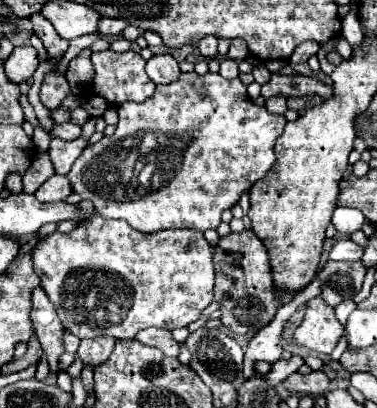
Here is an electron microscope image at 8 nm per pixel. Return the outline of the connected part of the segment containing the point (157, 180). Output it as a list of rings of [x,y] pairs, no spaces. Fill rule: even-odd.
[[[194,72],[180,74],[180,78],[176,82],[156,86],[156,92],[148,100],[144,100],[140,104],[124,102],[122,106],[118,106],[118,114],[120,114],[120,122],[116,126],[116,132],[108,138],[102,138],[98,144],[88,144],[84,148],[84,152],[78,156],[78,160],[74,162],[72,170],[66,174],[66,178],[70,178],[70,184],[74,186],[74,194],[80,194],[82,200],[90,200],[94,204],[96,216],[100,216],[100,218],[122,218],[130,226],[134,226],[134,230],[142,230],[146,234],[154,234],[154,232],[164,230],[164,228],[194,228],[198,232],[204,232],[208,228],[218,228],[218,224],[222,222],[220,214],[224,210],[228,210],[232,204],[236,204],[240,194],[244,190],[250,190],[250,186],[256,180],[264,178],[266,172],[274,166],[274,162],[276,162],[274,142],[282,134],[284,124],[286,124],[284,116],[270,114],[264,106],[254,106],[248,92],[246,92],[246,86],[238,78],[226,80],[220,74],[210,74],[210,72],[204,76],[198,76]]]

